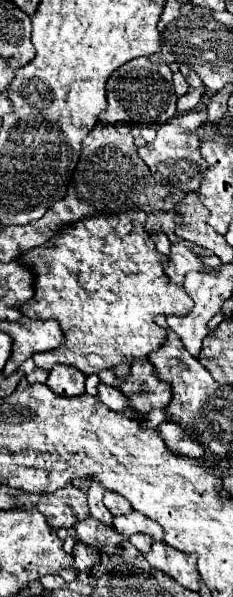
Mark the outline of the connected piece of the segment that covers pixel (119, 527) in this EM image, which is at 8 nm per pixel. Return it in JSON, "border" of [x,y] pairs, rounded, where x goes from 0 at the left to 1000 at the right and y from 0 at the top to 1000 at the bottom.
{"border":[[[575,856],[549,863],[524,863],[524,866],[489,866],[489,886],[532,899],[558,899],[575,893],[618,893],[618,896],[661,899],[661,906],[678,906],[678,910],[704,899],[695,883],[670,873],[644,873],[635,866],[575,859]]]}

